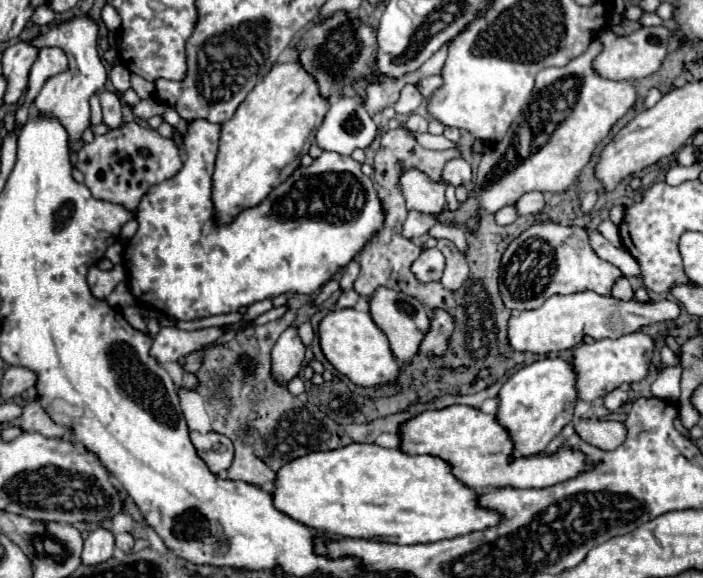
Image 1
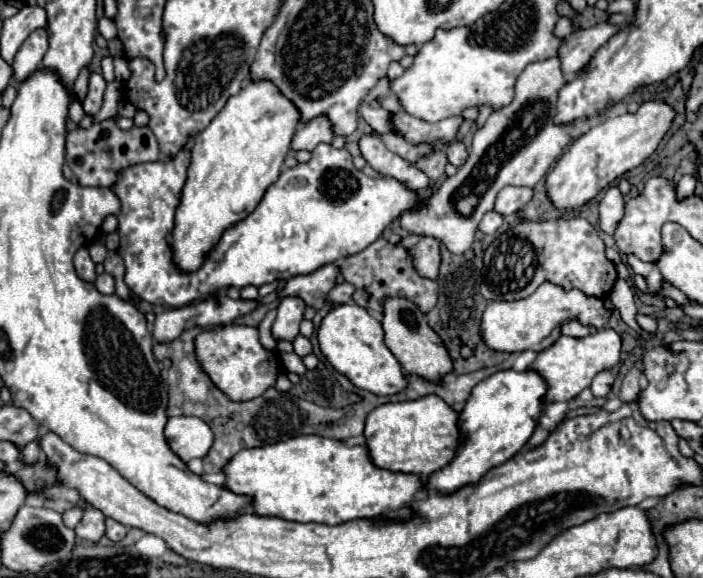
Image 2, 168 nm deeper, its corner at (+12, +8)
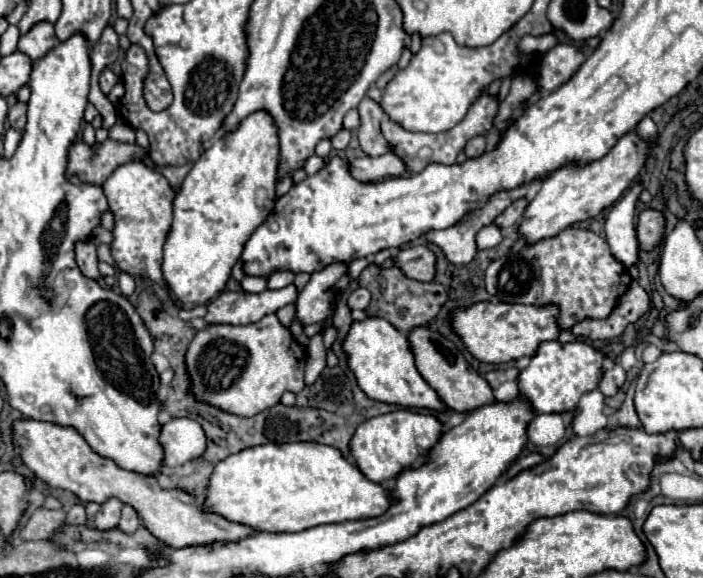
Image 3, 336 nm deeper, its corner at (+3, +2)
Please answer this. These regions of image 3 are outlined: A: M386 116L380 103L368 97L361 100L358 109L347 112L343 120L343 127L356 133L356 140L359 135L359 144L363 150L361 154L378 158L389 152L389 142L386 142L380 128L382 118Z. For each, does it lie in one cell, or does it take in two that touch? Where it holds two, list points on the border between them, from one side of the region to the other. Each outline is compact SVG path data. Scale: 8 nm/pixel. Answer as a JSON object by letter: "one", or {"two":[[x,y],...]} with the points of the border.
{"A":{"two":[[358,109],[360,125],[356,132]]}}

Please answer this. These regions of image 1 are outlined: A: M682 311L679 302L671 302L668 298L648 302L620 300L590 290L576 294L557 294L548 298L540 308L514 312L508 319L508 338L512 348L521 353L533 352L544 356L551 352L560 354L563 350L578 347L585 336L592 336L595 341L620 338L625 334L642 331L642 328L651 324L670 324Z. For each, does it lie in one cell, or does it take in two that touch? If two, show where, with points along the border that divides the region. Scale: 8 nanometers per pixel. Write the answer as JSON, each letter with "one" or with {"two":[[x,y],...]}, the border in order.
{"A":"one"}

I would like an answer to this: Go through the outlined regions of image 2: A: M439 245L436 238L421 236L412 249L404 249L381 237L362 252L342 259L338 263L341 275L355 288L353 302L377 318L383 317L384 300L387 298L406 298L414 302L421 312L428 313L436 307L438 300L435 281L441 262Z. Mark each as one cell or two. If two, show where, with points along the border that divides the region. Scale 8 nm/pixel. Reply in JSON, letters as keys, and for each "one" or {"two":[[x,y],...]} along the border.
{"A":{"two":[[409,249],[408,256],[413,269],[425,278],[435,280]]}}

